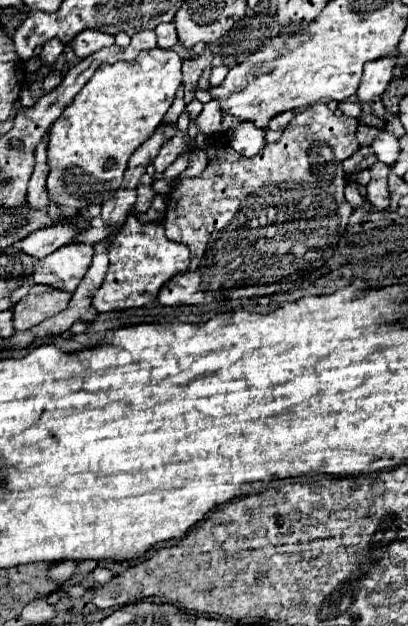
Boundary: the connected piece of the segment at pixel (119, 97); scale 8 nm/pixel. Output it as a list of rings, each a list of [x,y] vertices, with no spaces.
[[[145,50],[139,54],[139,62],[117,62],[113,66],[101,66],[97,74],[85,84],[77,98],[63,110],[61,118],[53,122],[49,130],[49,178],[47,192],[55,204],[71,206],[77,210],[87,208],[89,204],[105,204],[121,188],[123,174],[127,170],[129,156],[153,136],[153,130],[159,128],[163,116],[171,108],[177,88],[183,82],[181,76],[183,60],[175,50]]]

